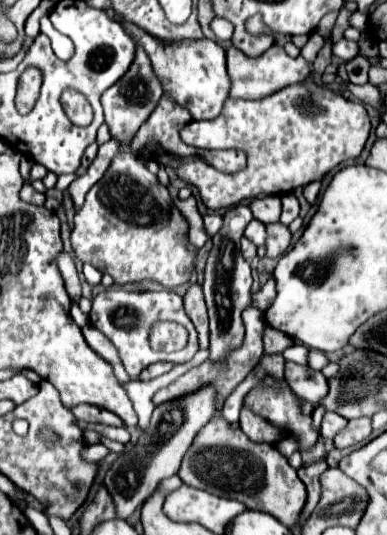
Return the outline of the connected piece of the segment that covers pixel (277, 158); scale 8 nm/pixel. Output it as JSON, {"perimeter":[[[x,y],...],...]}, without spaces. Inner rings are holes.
{"perimeter":[[[304,81],[304,83],[294,83],[292,87],[284,87],[284,91],[276,91],[276,95],[268,95],[268,99],[258,99],[258,101],[226,99],[224,111],[216,119],[192,121],[180,131],[180,139],[186,145],[196,145],[200,149],[242,149],[246,151],[248,155],[246,169],[238,173],[222,173],[202,161],[182,161],[182,157],[178,155],[170,155],[168,167],[182,181],[198,189],[202,203],[208,209],[230,209],[244,199],[254,199],[260,195],[284,195],[312,181],[322,181],[322,177],[330,169],[334,169],[346,159],[356,159],[362,153],[368,133],[370,133],[370,119],[362,103],[348,101],[324,85]]]}

